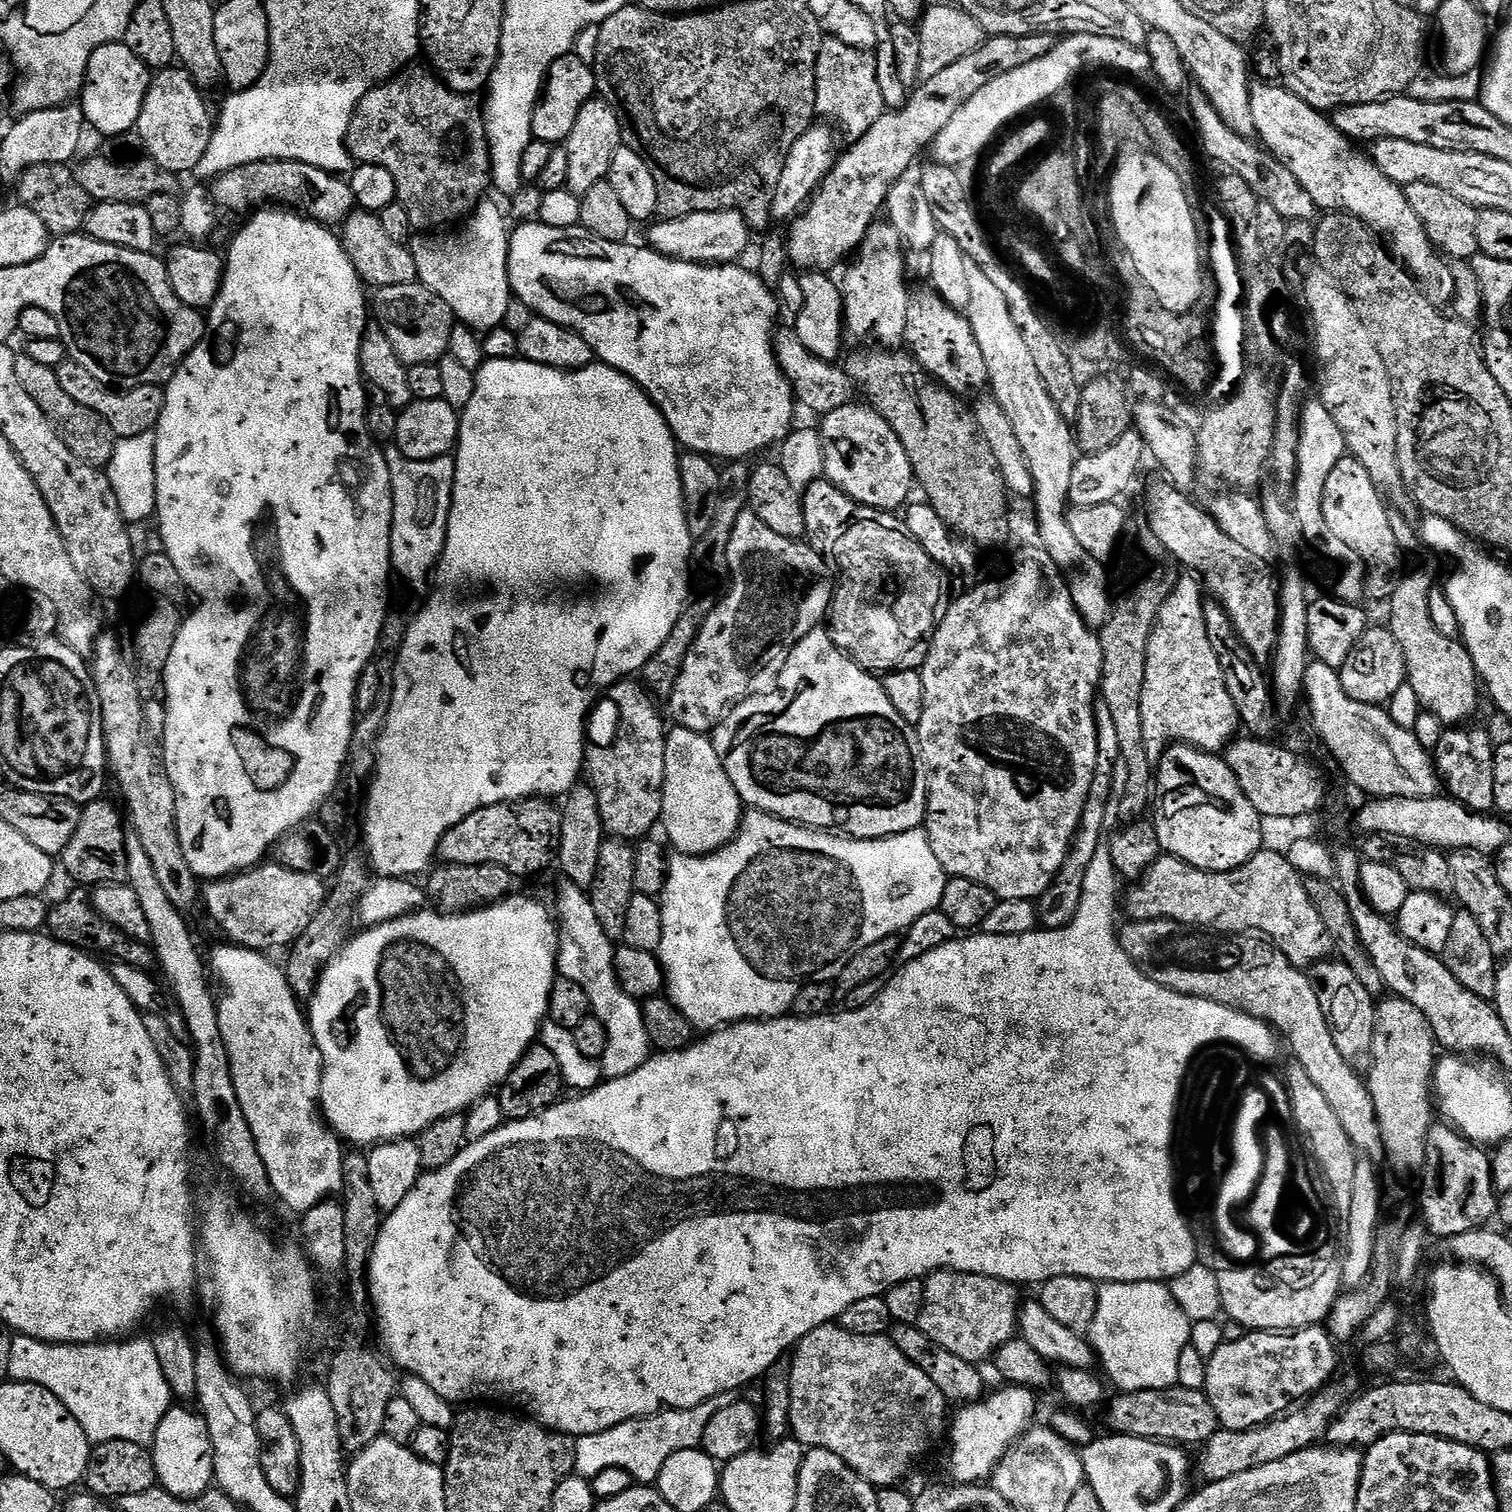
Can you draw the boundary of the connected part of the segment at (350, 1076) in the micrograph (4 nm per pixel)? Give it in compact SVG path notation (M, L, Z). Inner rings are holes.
M513 894L496 901L495 904L463 912L445 914L440 910L428 911L409 912L408 915L399 916L390 922L364 928L356 937L353 935L320 973L316 990L310 997L312 1005L307 1005L306 1008L308 1027L314 1034L318 1050L324 1055L324 1070L319 1079L322 1115L341 1141L349 1145L352 1143L352 1146L375 1146L387 1144L390 1140L416 1138L434 1122L471 1108L506 1082L514 1066L518 1066L528 1049L537 1043L540 1026L548 1016L550 994L558 978L558 924L549 905L547 908L542 901L535 900L532 896Z

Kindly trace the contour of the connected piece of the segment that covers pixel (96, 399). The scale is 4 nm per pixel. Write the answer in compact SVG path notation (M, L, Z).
M71 358L65 360L64 365L56 369L56 373L58 382L62 382L62 390L66 390L66 394L70 394L74 402L86 406L86 410L94 410L94 414L106 418L106 422L110 422L117 437L134 438L138 434L146 434L153 431L160 420L164 405L164 388L159 384L117 390L115 387L98 382L98 378L94 378L94 374L86 370L86 366L78 366Z

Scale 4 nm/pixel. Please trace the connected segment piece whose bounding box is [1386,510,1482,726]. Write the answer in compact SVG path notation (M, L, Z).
M1396 510L1389 511L1388 518L1390 530L1394 532L1401 553L1406 557L1410 568L1413 568L1412 573L1409 571L1395 585L1397 588L1392 596L1392 617L1386 620L1387 627L1392 629L1404 651L1408 666L1407 683L1412 684L1415 693L1418 694L1423 711L1434 714L1446 726L1463 725L1468 722L1464 720L1475 714L1476 707L1480 704L1482 681L1476 674L1476 667L1468 649L1459 639L1440 634L1434 619L1431 618L1430 600L1434 587L1431 574L1424 569L1430 556L1422 547L1417 529Z

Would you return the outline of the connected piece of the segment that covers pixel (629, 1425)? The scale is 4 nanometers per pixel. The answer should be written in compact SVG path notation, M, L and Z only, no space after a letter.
M723 1392L720 1396L710 1398L693 1408L673 1408L657 1412L654 1416L644 1416L641 1420L622 1422L610 1430L602 1430L598 1434L586 1434L576 1440L575 1475L585 1480L593 1480L602 1470L617 1468L626 1470L633 1481L644 1486L655 1485L658 1474L662 1474L662 1462L670 1458L670 1454L678 1454L678 1450L699 1448L704 1442L704 1431L710 1418L718 1414L718 1410L730 1406L738 1399L736 1392Z

